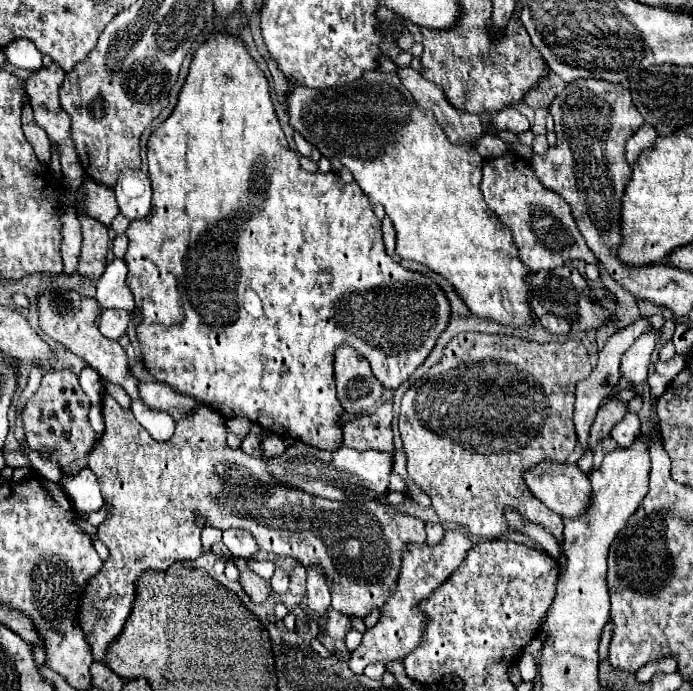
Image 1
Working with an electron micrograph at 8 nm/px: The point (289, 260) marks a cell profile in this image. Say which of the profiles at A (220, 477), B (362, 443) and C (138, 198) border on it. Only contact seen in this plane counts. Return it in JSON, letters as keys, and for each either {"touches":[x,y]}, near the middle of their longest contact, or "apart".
{"A":{"touches":[213,409]},"B":{"touches":[342,433]},"C":{"touches":[150,200]}}

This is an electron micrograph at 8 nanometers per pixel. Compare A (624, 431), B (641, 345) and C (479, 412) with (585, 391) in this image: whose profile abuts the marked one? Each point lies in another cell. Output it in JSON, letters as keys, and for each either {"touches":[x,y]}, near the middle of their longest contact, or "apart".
{"A":"apart","B":{"touches":[630,347]},"C":{"touches":[574,404]}}

